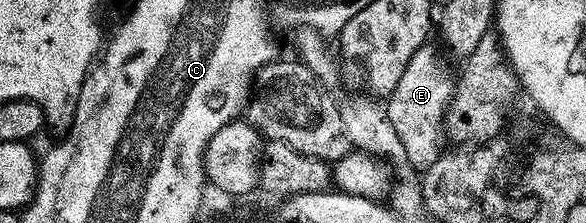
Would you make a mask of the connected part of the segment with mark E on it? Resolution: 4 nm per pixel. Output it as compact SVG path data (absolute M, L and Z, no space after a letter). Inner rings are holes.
M430 45L420 47L384 103L394 133L398 133L398 141L402 141L402 149L406 149L406 157L417 173L428 171L430 165L434 165L434 161L440 159L444 113L454 86L431 47Z

